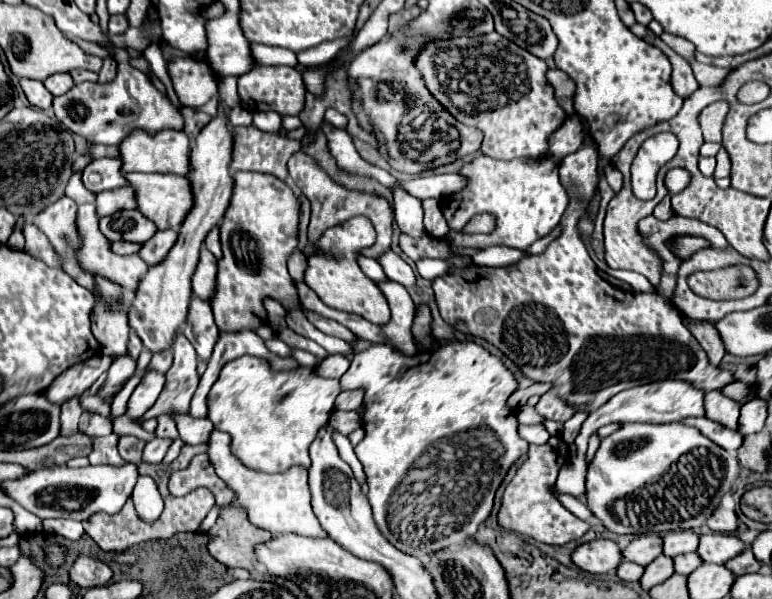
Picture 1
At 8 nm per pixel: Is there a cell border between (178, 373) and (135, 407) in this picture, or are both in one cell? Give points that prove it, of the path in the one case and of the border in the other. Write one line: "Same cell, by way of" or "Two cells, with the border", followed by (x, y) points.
Two cells, with the border (144, 419), (144, 415), (153, 407), (159, 394), (163, 391), (166, 382), (165, 375)

